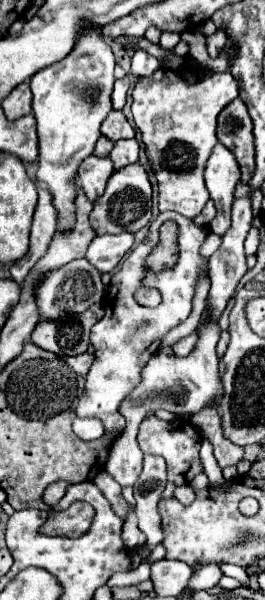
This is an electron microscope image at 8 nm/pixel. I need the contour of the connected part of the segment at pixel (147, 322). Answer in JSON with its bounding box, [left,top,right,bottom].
[76,212,208,432]

